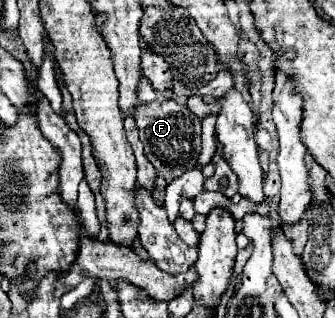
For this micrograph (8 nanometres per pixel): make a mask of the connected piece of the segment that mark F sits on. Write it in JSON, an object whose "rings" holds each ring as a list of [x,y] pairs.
{"rings":[[[163,100],[139,104],[135,110],[135,122],[139,126],[139,138],[145,146],[145,154],[157,170],[155,190],[163,192],[171,180],[195,166],[195,160],[201,154],[201,118],[195,116],[185,104]]]}

